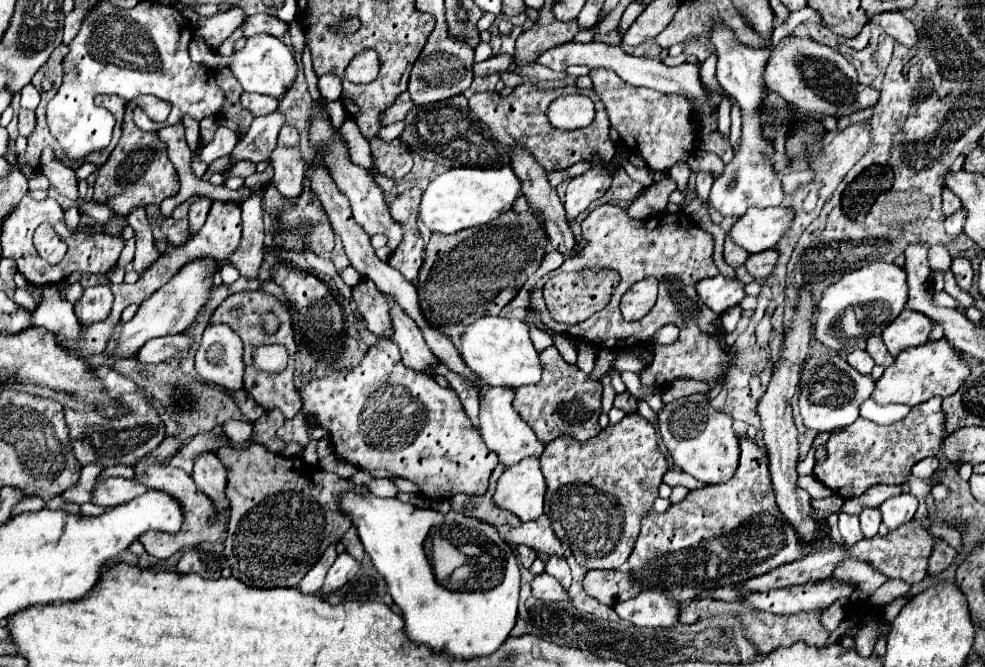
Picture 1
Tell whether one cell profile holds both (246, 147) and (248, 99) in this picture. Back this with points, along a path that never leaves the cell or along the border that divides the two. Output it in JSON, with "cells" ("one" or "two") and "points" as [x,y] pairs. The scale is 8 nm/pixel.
{"cells":"two","points":[[254,117],[261,117],[278,111]]}

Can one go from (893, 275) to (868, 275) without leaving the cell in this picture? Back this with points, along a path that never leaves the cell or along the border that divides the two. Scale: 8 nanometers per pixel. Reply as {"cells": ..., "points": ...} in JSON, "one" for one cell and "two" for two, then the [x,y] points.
{"cells":"one","points":[[880,270]]}

